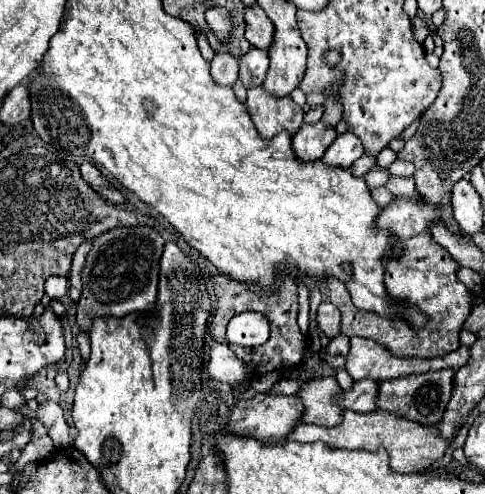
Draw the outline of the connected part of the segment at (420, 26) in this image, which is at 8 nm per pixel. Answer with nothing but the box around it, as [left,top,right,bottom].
[411,16,431,44]

